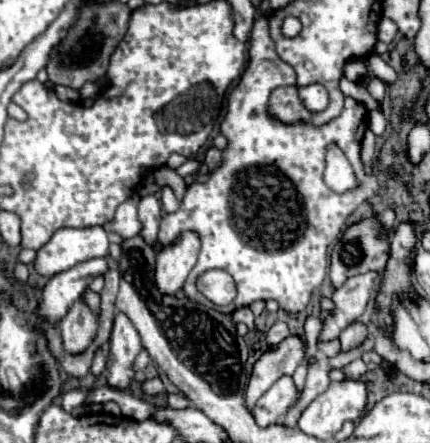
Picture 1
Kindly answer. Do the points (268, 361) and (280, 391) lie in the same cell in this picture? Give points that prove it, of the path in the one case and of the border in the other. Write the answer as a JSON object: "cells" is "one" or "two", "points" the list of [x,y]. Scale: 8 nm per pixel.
{"cells":"two","points":[[252,411],[257,400],[279,378],[292,376]]}

